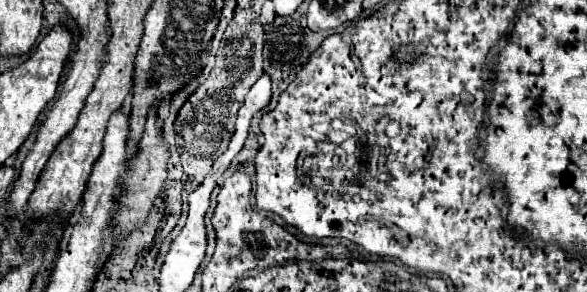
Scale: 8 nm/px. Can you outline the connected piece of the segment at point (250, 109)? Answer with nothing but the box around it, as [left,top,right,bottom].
[228,74,272,156]

